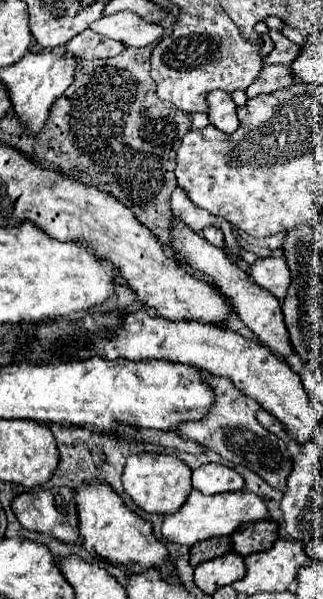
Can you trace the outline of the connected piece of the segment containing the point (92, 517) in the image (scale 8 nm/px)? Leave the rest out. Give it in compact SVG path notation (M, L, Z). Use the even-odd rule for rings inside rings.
M87 482L75 490L79 532L83 538L83 546L97 558L105 558L117 566L125 566L131 572L143 572L151 566L157 566L165 574L173 574L173 564L165 564L167 548L153 536L151 522L143 520L139 514L131 512L123 498L113 490L113 486L105 482Z

